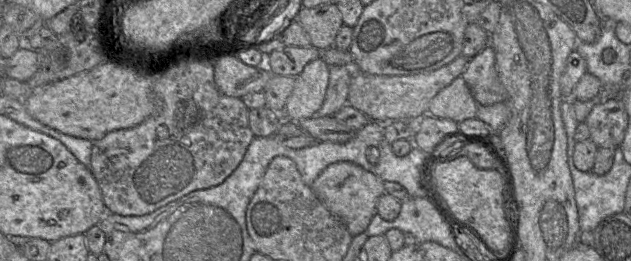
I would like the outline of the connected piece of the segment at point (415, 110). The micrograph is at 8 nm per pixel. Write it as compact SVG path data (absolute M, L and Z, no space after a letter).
M460 55L435 71L408 76L383 76L356 72L349 87L348 105L366 114L371 121L382 124L402 119L420 119L427 114L432 98L453 80L461 77L469 61L469 58Z

